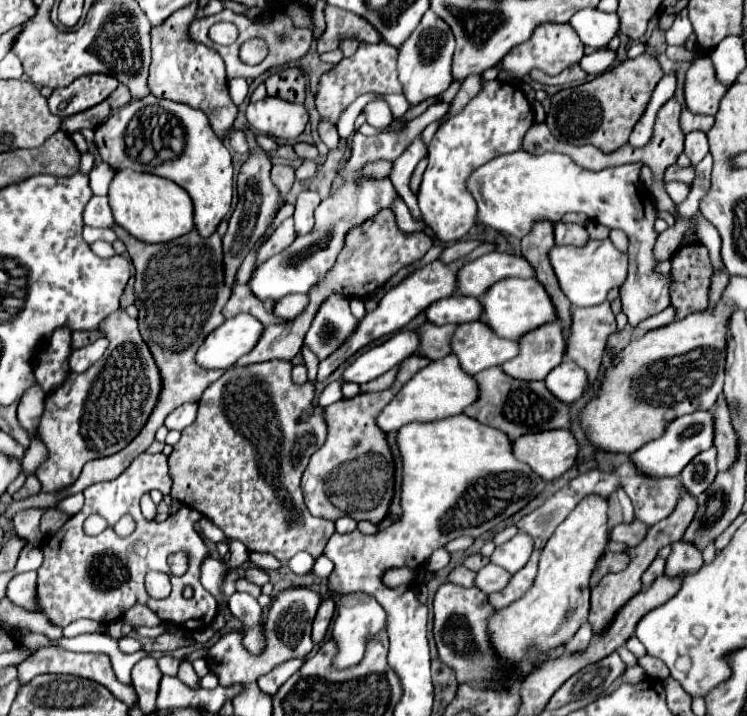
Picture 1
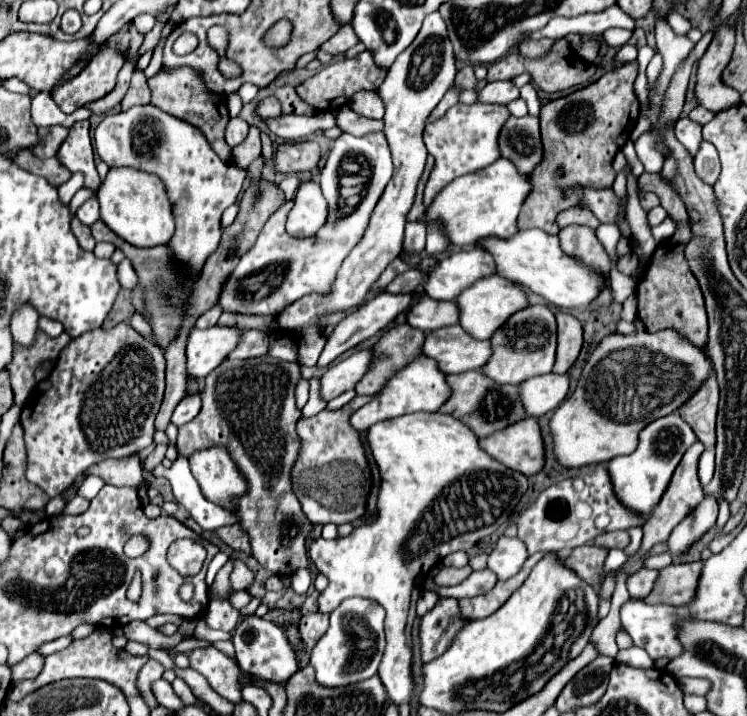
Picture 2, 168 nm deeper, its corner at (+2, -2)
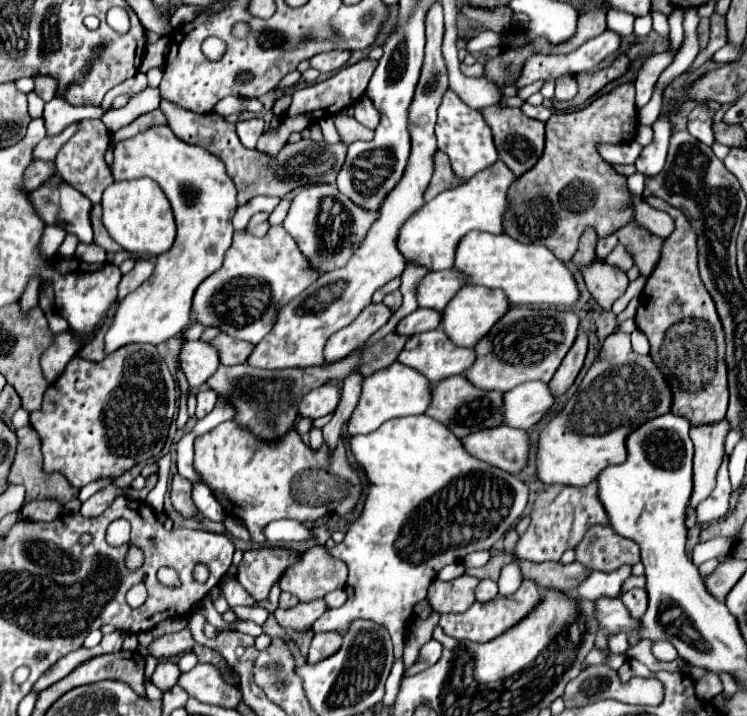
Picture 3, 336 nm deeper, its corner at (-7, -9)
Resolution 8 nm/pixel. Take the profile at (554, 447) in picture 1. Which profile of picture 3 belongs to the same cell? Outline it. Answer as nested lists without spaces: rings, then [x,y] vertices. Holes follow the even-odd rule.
[[[509,425],[481,429],[463,437],[461,443],[469,455],[509,473],[519,473],[527,463],[529,437],[523,429]]]

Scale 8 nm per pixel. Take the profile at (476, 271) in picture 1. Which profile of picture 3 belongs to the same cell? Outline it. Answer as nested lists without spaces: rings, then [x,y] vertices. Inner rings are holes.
[[[453,269],[429,271],[417,285],[417,303],[419,307],[441,311],[449,303],[449,297],[453,297],[461,287],[463,285],[457,281],[457,273],[453,273]]]

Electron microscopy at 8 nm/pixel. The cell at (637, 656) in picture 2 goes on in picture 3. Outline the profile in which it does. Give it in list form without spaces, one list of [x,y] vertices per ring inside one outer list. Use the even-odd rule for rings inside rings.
[[[621,567],[613,573],[601,573],[601,571],[593,571],[581,583],[579,587],[579,597],[585,599],[589,597],[591,601],[595,601],[597,597],[619,597],[621,595],[621,585],[623,581],[631,575],[631,567]]]

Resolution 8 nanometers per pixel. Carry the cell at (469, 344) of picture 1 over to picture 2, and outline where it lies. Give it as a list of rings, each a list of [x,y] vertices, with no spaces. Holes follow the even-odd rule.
[[[458,324],[428,332],[424,354],[436,358],[444,374],[460,374],[480,370],[492,356],[492,344],[472,338]]]

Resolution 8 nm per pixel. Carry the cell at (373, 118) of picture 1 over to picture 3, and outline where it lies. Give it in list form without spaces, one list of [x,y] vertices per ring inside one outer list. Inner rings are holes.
[[[337,113],[337,115],[333,115],[333,121],[335,121],[339,137],[345,145],[351,145],[353,141],[371,141],[373,139],[373,131],[367,129],[365,125],[361,125],[355,117]]]

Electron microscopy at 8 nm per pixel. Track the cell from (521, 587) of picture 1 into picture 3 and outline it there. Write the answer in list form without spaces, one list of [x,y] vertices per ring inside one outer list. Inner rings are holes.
[[[523,581],[521,587],[509,597],[497,595],[495,601],[473,603],[471,609],[467,609],[465,613],[441,614],[439,625],[443,629],[443,633],[453,637],[453,639],[469,639],[469,641],[477,641],[477,643],[493,641],[495,637],[503,635],[513,625],[517,625],[521,619],[525,619],[541,603],[541,599],[543,599],[543,595],[539,593],[537,585],[533,585],[533,581]]]

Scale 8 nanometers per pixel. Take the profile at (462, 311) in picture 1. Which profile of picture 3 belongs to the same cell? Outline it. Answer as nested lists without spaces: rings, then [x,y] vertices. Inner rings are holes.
[[[415,309],[413,313],[409,313],[407,317],[403,317],[395,331],[399,335],[405,335],[405,337],[411,337],[413,333],[423,333],[423,331],[431,331],[431,329],[437,329],[441,325],[441,313],[435,311],[435,309]]]

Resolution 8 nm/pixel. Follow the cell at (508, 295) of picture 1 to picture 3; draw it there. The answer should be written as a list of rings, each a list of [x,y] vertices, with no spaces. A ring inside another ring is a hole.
[[[461,287],[441,311],[441,329],[455,345],[473,347],[481,337],[485,337],[485,333],[489,333],[489,329],[505,315],[507,309],[509,301],[505,301],[505,295],[499,293],[499,289],[491,291],[485,287]]]

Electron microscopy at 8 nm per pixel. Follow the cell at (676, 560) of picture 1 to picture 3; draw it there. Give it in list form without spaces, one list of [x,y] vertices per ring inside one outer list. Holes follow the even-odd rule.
[[[729,455],[723,457],[723,463],[721,463],[719,473],[717,473],[717,485],[715,485],[715,489],[711,491],[711,495],[707,499],[703,499],[697,505],[697,523],[699,525],[713,523],[713,521],[723,519],[727,515],[729,495],[731,495],[731,483],[729,483],[727,465],[729,465]]]

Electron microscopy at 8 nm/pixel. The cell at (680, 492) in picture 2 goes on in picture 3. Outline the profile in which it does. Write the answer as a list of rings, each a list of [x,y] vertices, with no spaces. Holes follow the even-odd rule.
[[[723,417],[717,423],[691,427],[691,441],[695,445],[695,459],[693,459],[693,497],[691,507],[699,505],[715,485],[717,469],[725,455],[725,437],[731,431],[729,421]]]

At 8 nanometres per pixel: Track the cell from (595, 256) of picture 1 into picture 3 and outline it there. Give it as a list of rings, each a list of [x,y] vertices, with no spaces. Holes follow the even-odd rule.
[[[481,231],[467,233],[455,251],[453,267],[463,275],[465,285],[501,289],[511,305],[573,305],[579,299],[577,283],[569,269],[543,245],[523,245],[509,235]]]

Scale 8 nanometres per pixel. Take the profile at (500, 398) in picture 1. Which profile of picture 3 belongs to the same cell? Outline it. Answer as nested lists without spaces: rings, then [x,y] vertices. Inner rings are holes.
[[[463,375],[447,377],[445,381],[431,385],[431,403],[425,413],[443,423],[453,435],[461,439],[473,431],[497,427],[503,423],[503,395],[499,391],[483,391],[473,387]]]

